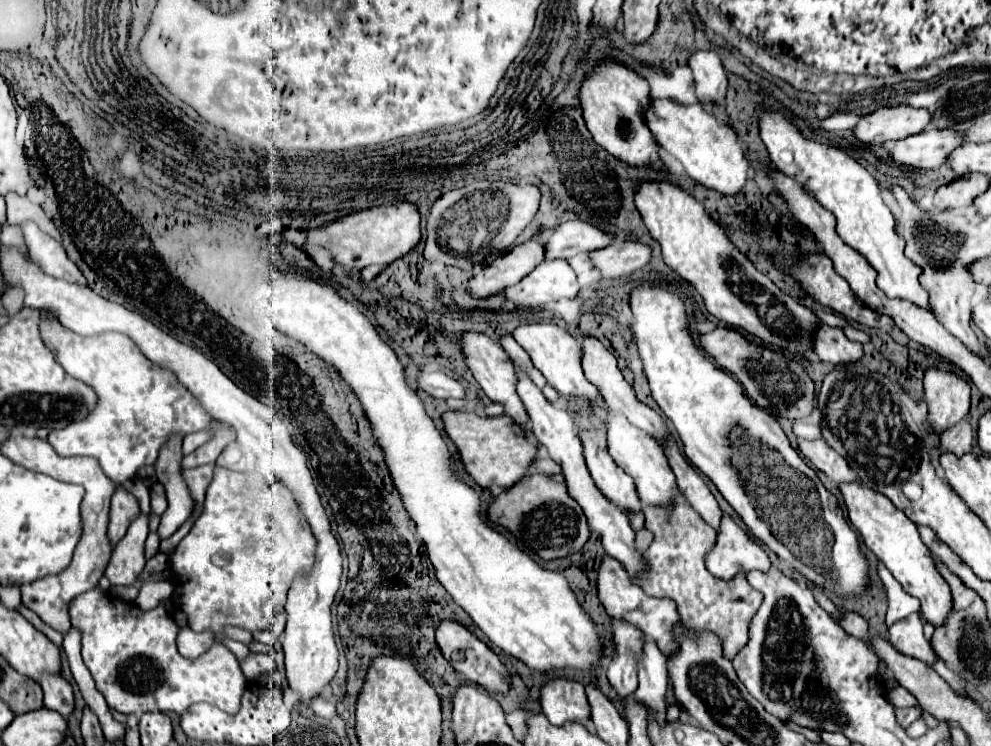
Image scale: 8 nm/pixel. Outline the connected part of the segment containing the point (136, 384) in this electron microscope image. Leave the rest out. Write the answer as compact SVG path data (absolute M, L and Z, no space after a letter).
M42 311L42 313L48 315L44 325L42 325L42 337L56 351L56 357L58 357L60 365L66 369L66 373L70 373L72 377L92 385L94 391L98 393L98 405L84 421L72 423L64 429L50 431L48 441L56 449L56 453L96 457L100 461L100 467L104 469L104 473L114 483L122 485L124 481L134 479L142 467L156 465L160 449L168 443L168 439L172 435L184 437L192 431L200 431L200 429L210 425L210 417L198 405L198 401L192 397L192 393L188 389L184 389L174 379L172 373L168 373L168 371L156 367L154 363L150 363L126 335L106 333L106 335L98 335L98 337L80 337L78 333L62 327L52 313L48 313L48 311Z

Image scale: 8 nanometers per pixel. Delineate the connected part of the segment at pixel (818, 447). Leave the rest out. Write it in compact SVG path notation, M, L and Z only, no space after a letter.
M798 439L798 449L802 453L802 457L816 467L818 471L822 471L826 477L830 477L834 483L846 483L846 481L858 481L856 473L848 467L846 459L840 457L832 447L828 447L828 443L824 439L814 439L814 441L806 441L806 439Z

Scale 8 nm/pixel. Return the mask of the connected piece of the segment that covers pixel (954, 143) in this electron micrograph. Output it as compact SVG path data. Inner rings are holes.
M924 129L922 133L896 141L890 151L892 159L900 165L918 171L930 171L944 165L948 153L952 153L952 149L958 149L962 143L964 135L954 133L952 129Z

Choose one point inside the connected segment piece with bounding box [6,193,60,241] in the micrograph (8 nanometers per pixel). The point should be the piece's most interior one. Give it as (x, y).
(18, 208)

